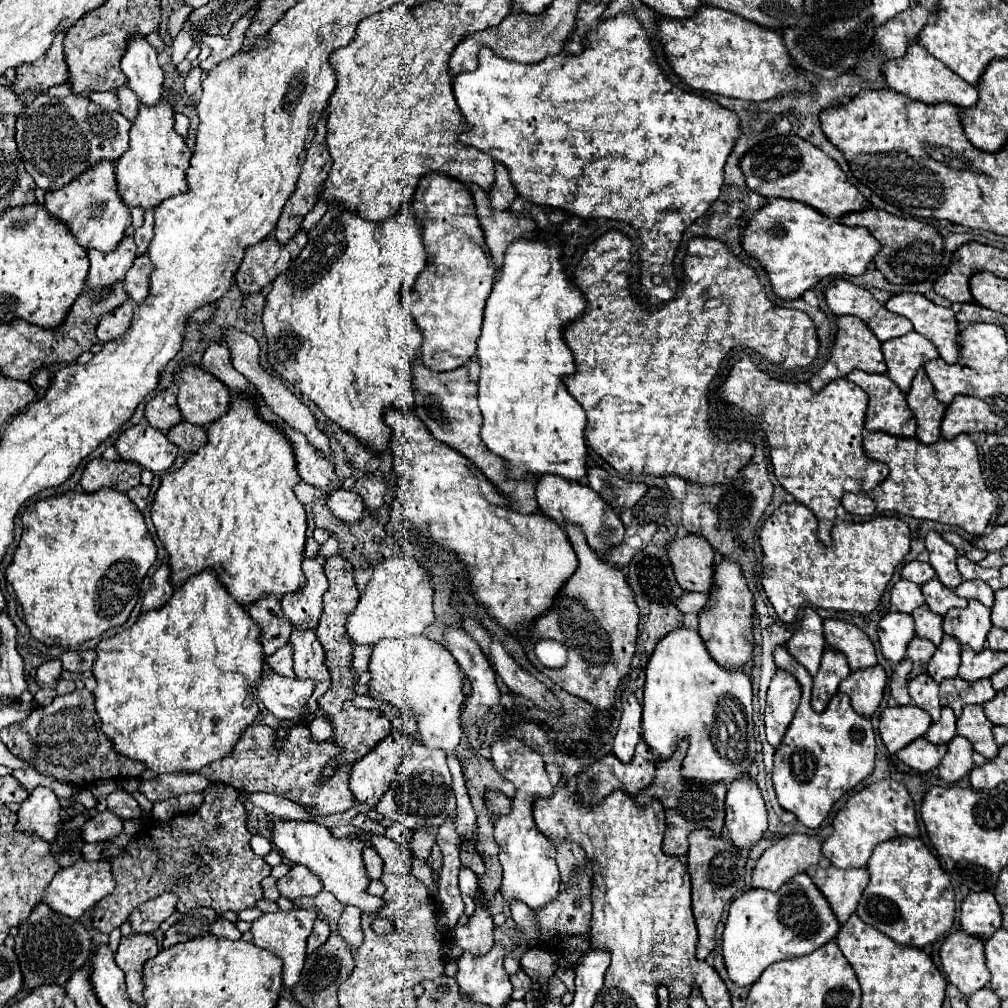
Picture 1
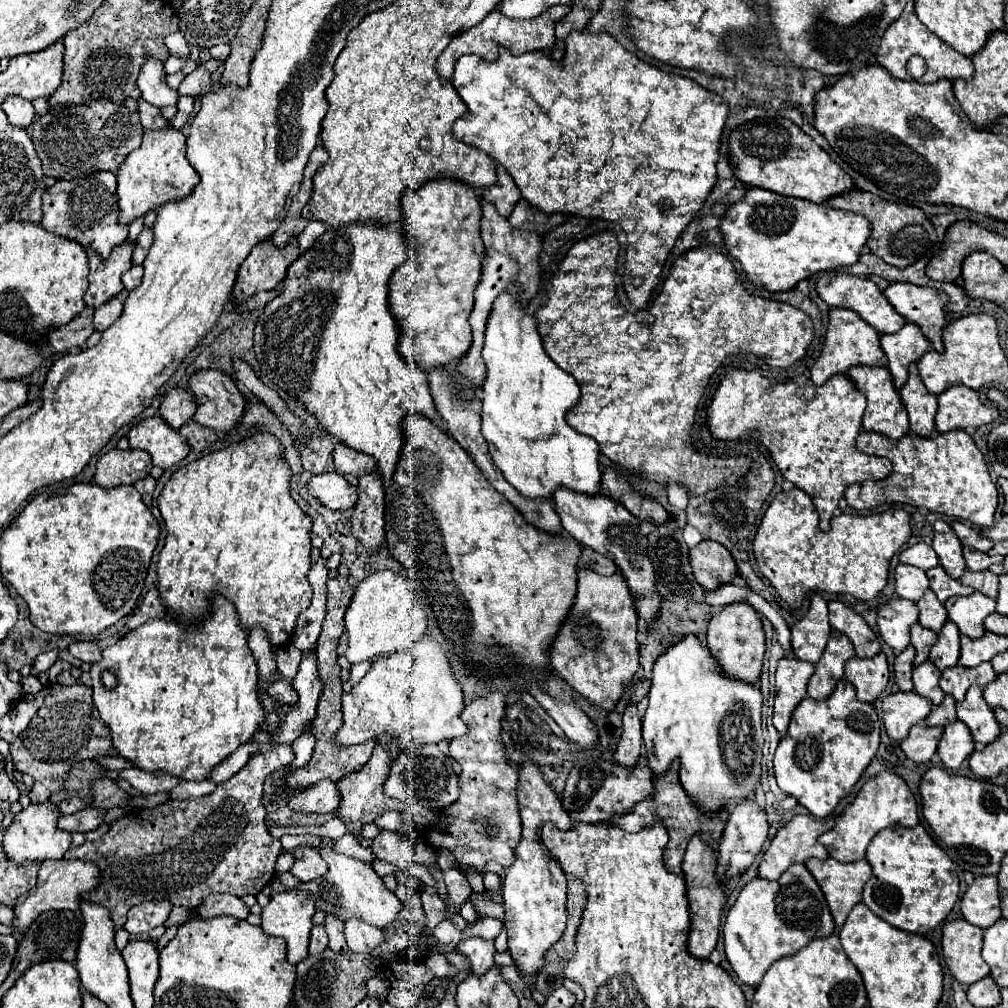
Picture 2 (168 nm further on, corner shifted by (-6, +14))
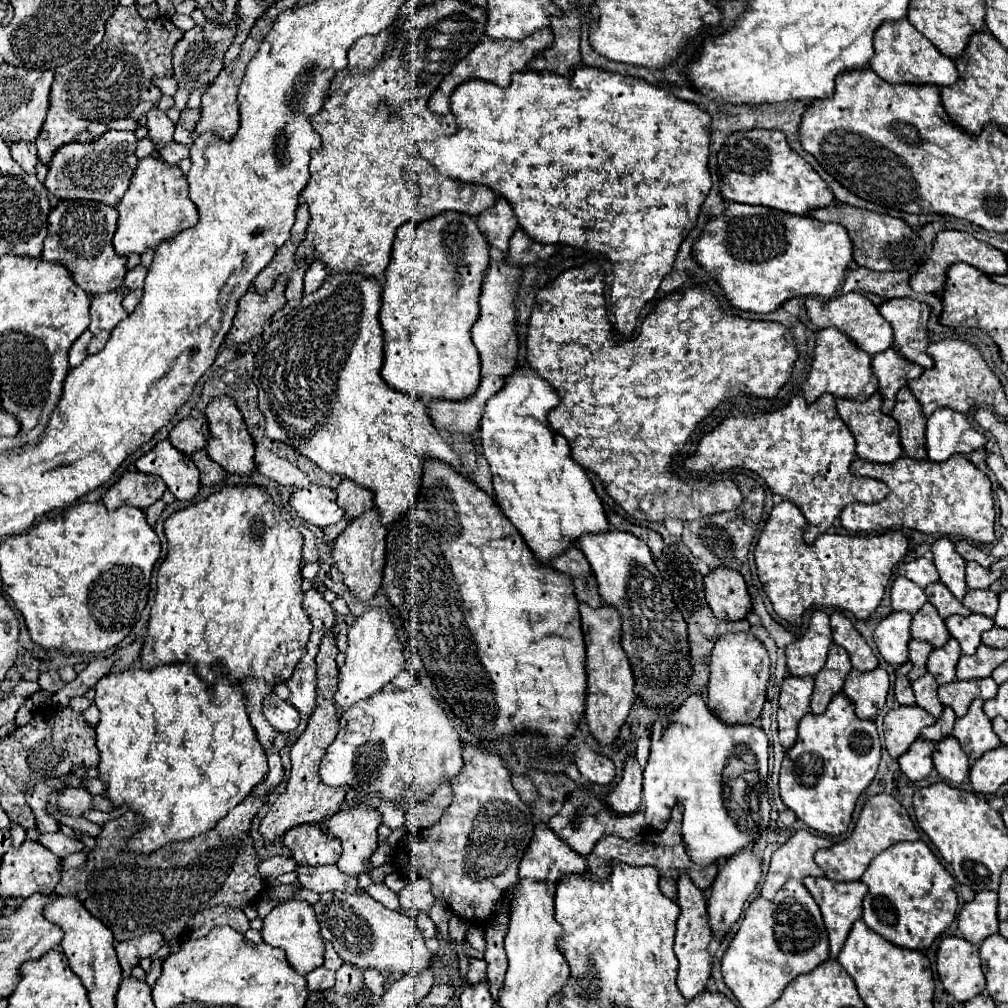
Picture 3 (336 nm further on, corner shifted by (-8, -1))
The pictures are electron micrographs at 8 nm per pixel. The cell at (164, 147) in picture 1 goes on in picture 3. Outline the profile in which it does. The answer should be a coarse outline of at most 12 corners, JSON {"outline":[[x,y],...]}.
{"outline":[[140,160],[114,248],[156,248],[198,222],[180,166]]}

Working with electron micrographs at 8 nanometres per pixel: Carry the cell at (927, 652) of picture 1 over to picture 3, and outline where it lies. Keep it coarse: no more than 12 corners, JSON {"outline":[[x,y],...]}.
{"outline":[[910,640],[908,678],[918,680],[928,672],[926,662],[934,648],[920,640]]}

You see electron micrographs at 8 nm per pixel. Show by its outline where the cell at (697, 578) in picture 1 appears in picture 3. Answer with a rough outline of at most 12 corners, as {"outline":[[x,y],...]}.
{"outline":[[740,572],[704,578],[706,602],[720,620],[740,620],[750,596]]}

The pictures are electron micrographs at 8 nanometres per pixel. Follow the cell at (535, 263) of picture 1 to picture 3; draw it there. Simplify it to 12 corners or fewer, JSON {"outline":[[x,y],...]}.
{"outline":[[518,366],[480,422],[496,502],[542,564],[608,530]]}

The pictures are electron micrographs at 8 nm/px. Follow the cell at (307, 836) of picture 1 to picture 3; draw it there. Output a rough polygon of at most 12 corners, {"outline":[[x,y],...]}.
{"outline":[[364,888],[322,894],[322,938],[360,970],[436,966],[416,924]]}

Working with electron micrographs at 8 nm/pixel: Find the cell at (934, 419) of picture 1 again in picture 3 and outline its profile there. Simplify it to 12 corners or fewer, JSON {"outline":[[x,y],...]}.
{"outline":[[908,386],[900,388],[892,416],[900,424],[904,454],[916,460],[924,448],[922,414]]}

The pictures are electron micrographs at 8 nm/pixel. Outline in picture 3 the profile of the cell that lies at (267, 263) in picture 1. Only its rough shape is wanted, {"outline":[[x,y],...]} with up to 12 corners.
{"outline":[[288,278],[264,294],[248,290],[238,302],[228,340],[252,340],[286,302]]}

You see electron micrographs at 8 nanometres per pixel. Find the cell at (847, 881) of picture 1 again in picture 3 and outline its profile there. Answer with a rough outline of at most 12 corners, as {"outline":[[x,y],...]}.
{"outline":[[808,876],[802,882],[822,910],[830,958],[840,954],[862,916],[868,886]]}

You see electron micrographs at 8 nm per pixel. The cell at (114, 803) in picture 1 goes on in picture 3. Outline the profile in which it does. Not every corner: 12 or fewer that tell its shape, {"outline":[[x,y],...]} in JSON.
{"outline":[[68,786],[58,796],[66,816],[94,810],[92,794],[82,786]]}

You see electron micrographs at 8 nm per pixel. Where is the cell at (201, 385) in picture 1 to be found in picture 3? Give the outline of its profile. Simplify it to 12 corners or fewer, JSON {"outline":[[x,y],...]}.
{"outline":[[228,396],[206,406],[208,456],[250,474],[254,440]]}

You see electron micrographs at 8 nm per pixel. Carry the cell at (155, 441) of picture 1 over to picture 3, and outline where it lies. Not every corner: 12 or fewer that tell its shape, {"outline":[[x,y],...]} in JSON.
{"outline":[[168,440],[136,460],[156,474],[176,500],[192,500],[200,488],[190,456]]}

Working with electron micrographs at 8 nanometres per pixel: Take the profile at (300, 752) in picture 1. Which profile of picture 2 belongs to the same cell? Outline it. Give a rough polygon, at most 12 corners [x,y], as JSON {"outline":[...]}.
{"outline":[[334,781],[292,793],[296,813],[332,813],[338,807]]}

